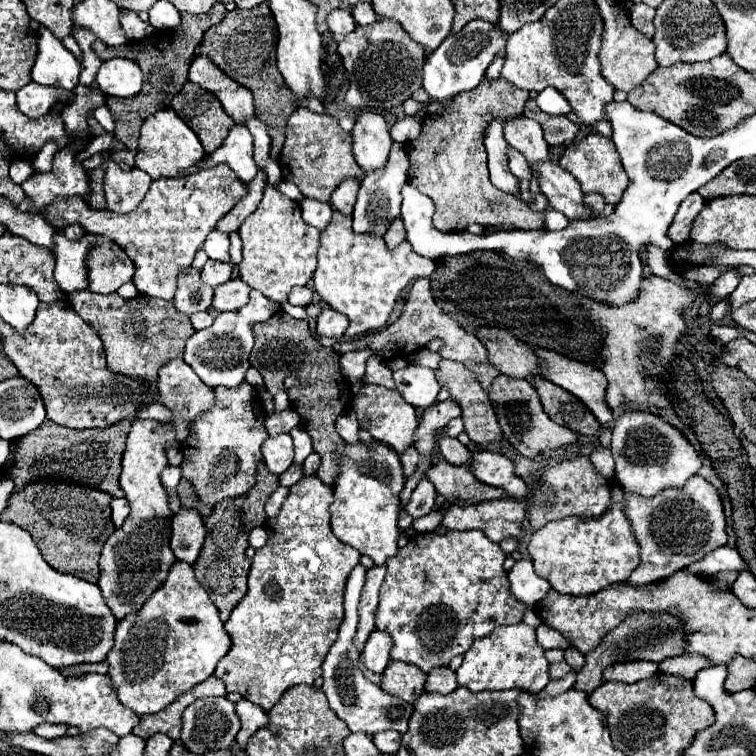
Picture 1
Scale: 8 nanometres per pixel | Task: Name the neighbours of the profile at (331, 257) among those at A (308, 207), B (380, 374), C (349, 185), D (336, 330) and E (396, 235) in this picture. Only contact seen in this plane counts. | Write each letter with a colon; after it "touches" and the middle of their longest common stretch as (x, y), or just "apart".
A: touches (330, 220)
B: touches (365, 334)
C: touches (341, 212)
D: touches (343, 315)
E: touches (391, 248)

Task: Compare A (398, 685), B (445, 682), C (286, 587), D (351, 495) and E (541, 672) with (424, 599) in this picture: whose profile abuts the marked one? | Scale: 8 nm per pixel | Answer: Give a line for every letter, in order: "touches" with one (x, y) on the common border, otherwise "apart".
A: touches (410, 663)
B: touches (436, 667)
C: apart
D: touches (391, 556)
E: touches (490, 632)

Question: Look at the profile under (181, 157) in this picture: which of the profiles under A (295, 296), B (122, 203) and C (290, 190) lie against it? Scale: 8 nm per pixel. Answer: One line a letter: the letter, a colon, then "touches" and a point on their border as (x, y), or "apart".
A: apart
B: touches (144, 171)
C: apart

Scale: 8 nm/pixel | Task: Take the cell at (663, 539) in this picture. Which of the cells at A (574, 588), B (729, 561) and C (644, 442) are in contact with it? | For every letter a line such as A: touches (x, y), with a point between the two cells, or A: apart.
A: touches (633, 535)
B: touches (704, 555)
C: touches (661, 490)

